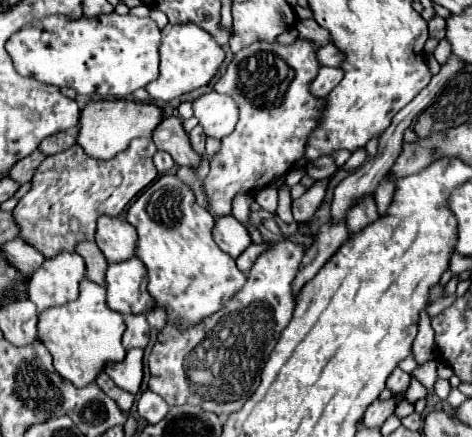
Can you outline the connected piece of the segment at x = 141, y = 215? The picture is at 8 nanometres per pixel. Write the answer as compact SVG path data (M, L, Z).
M173 172L163 174L159 180L155 180L141 192L141 196L127 210L127 222L131 222L131 226L135 226L139 234L137 258L147 266L147 290L155 298L157 306L167 308L169 320L181 320L183 326L193 326L205 316L211 316L215 310L219 310L227 298L231 298L243 288L245 274L239 272L235 260L229 254L225 254L213 240L215 218L197 204L193 190L185 182L181 182Z

